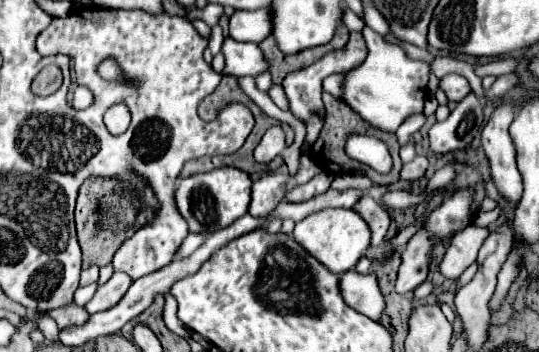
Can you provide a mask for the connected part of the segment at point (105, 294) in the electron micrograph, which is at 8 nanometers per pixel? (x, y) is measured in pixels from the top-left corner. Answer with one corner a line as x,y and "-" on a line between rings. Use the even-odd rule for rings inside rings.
116,271
110,281
106,281
102,287
98,287
96,295
92,297
92,301
88,301
84,307
90,315
98,313
98,311
104,311
104,309
110,309
114,307
122,297
124,293
128,291
128,287
132,285
132,277
126,275
126,273
120,273

